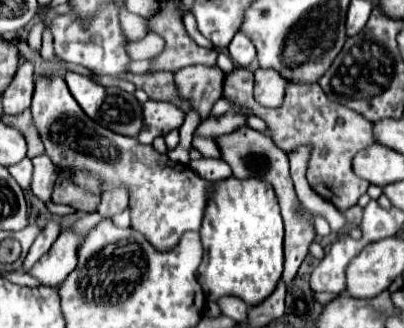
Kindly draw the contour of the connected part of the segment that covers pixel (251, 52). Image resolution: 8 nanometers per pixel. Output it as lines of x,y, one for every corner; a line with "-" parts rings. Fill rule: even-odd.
237,33
233,41
229,43
229,55
235,65
239,67
249,67
251,61
255,59
255,45
245,33

